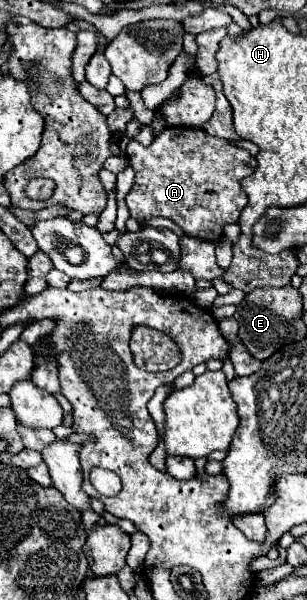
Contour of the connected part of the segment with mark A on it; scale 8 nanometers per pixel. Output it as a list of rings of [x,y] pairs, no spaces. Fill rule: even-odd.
[[[166,127],[160,135],[154,137],[150,147],[142,147],[136,141],[130,141],[126,149],[132,149],[132,165],[136,171],[136,181],[128,195],[124,197],[130,217],[140,225],[152,217],[166,217],[174,221],[186,235],[198,237],[204,241],[218,243],[226,223],[238,221],[240,211],[246,207],[246,193],[240,189],[240,179],[250,175],[256,169],[256,159],[234,143],[228,143],[220,137],[204,133],[204,129],[190,127]]]

